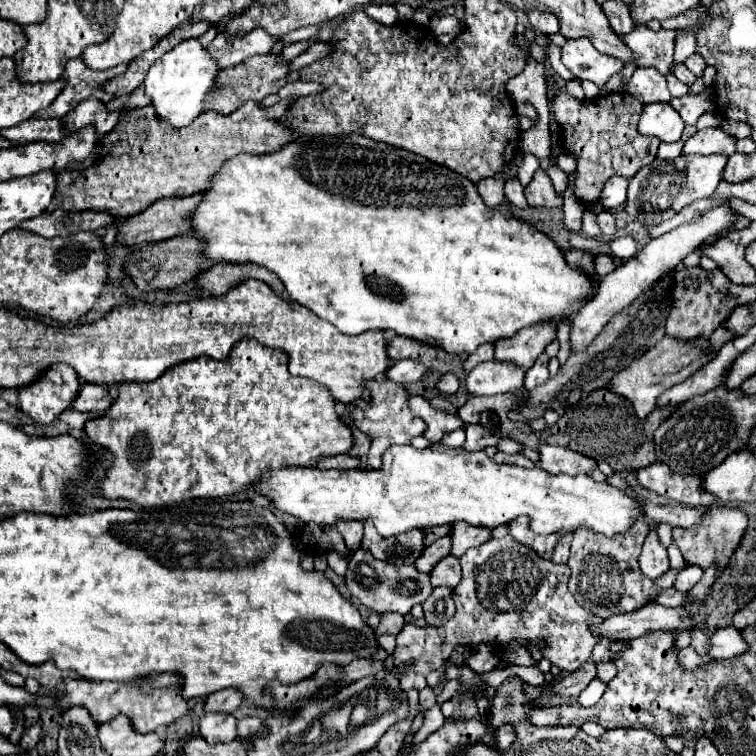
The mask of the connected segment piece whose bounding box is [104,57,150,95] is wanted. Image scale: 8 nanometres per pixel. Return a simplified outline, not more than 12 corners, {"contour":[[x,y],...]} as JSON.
{"contour":[[142,57],[128,63],[122,75],[104,89],[114,95],[130,93],[144,81],[148,65]]}

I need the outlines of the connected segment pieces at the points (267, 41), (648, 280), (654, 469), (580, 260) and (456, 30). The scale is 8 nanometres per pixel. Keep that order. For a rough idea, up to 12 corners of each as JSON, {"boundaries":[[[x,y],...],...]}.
{"boundaries":[[[264,29],[226,39],[218,33],[208,51],[222,69],[270,53],[282,37]],[[730,205],[652,239],[602,279],[574,315],[570,353],[710,235],[728,231]],[[664,463],[638,469],[644,489],[688,507],[712,505],[700,477],[672,473]],[[566,249],[570,265],[596,277],[594,255],[578,249]],[[452,15],[432,17],[430,29],[436,35],[454,39],[462,23]]]}

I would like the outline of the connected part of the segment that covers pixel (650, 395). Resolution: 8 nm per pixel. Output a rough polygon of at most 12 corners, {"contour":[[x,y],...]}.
{"contour":[[664,337],[604,389],[640,417],[708,359],[704,341]]}

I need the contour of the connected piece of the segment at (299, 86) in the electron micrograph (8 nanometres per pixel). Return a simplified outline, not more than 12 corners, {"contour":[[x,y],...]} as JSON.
{"contour":[[292,81],[280,89],[280,99],[298,99],[324,91],[314,81]]}

